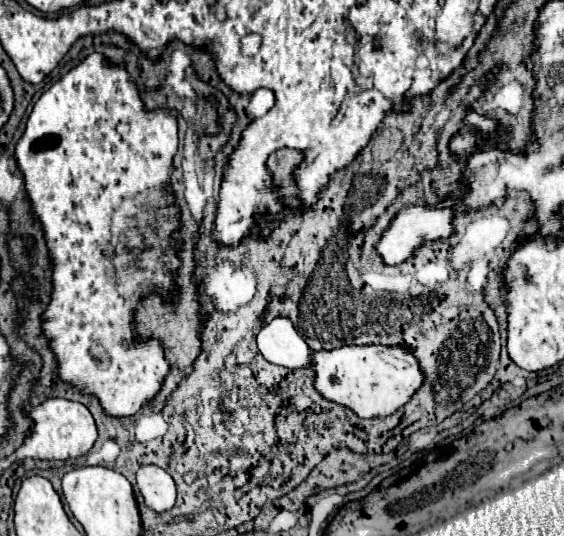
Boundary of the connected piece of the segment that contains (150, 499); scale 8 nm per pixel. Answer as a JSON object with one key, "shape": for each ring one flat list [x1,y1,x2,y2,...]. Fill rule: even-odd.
{"shape":[[142,466,136,472,138,488,144,496,144,502,154,512,166,512,174,506,176,486,170,480,170,474,158,466]]}

